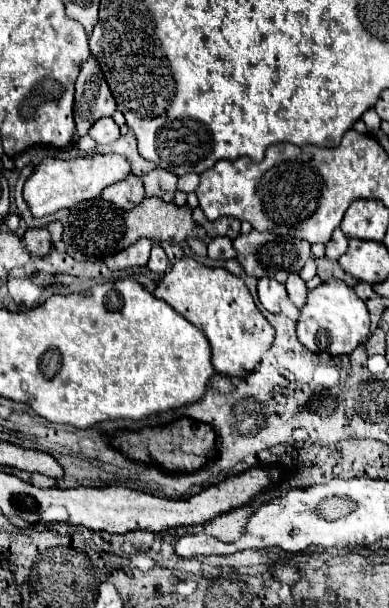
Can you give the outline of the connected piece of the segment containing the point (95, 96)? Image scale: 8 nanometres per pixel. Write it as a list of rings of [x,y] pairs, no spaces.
[[[89,57],[81,63],[79,77],[75,83],[75,129],[77,135],[87,135],[89,127],[101,119],[111,117],[115,111],[115,99],[109,91],[109,85],[97,65],[95,57]]]

